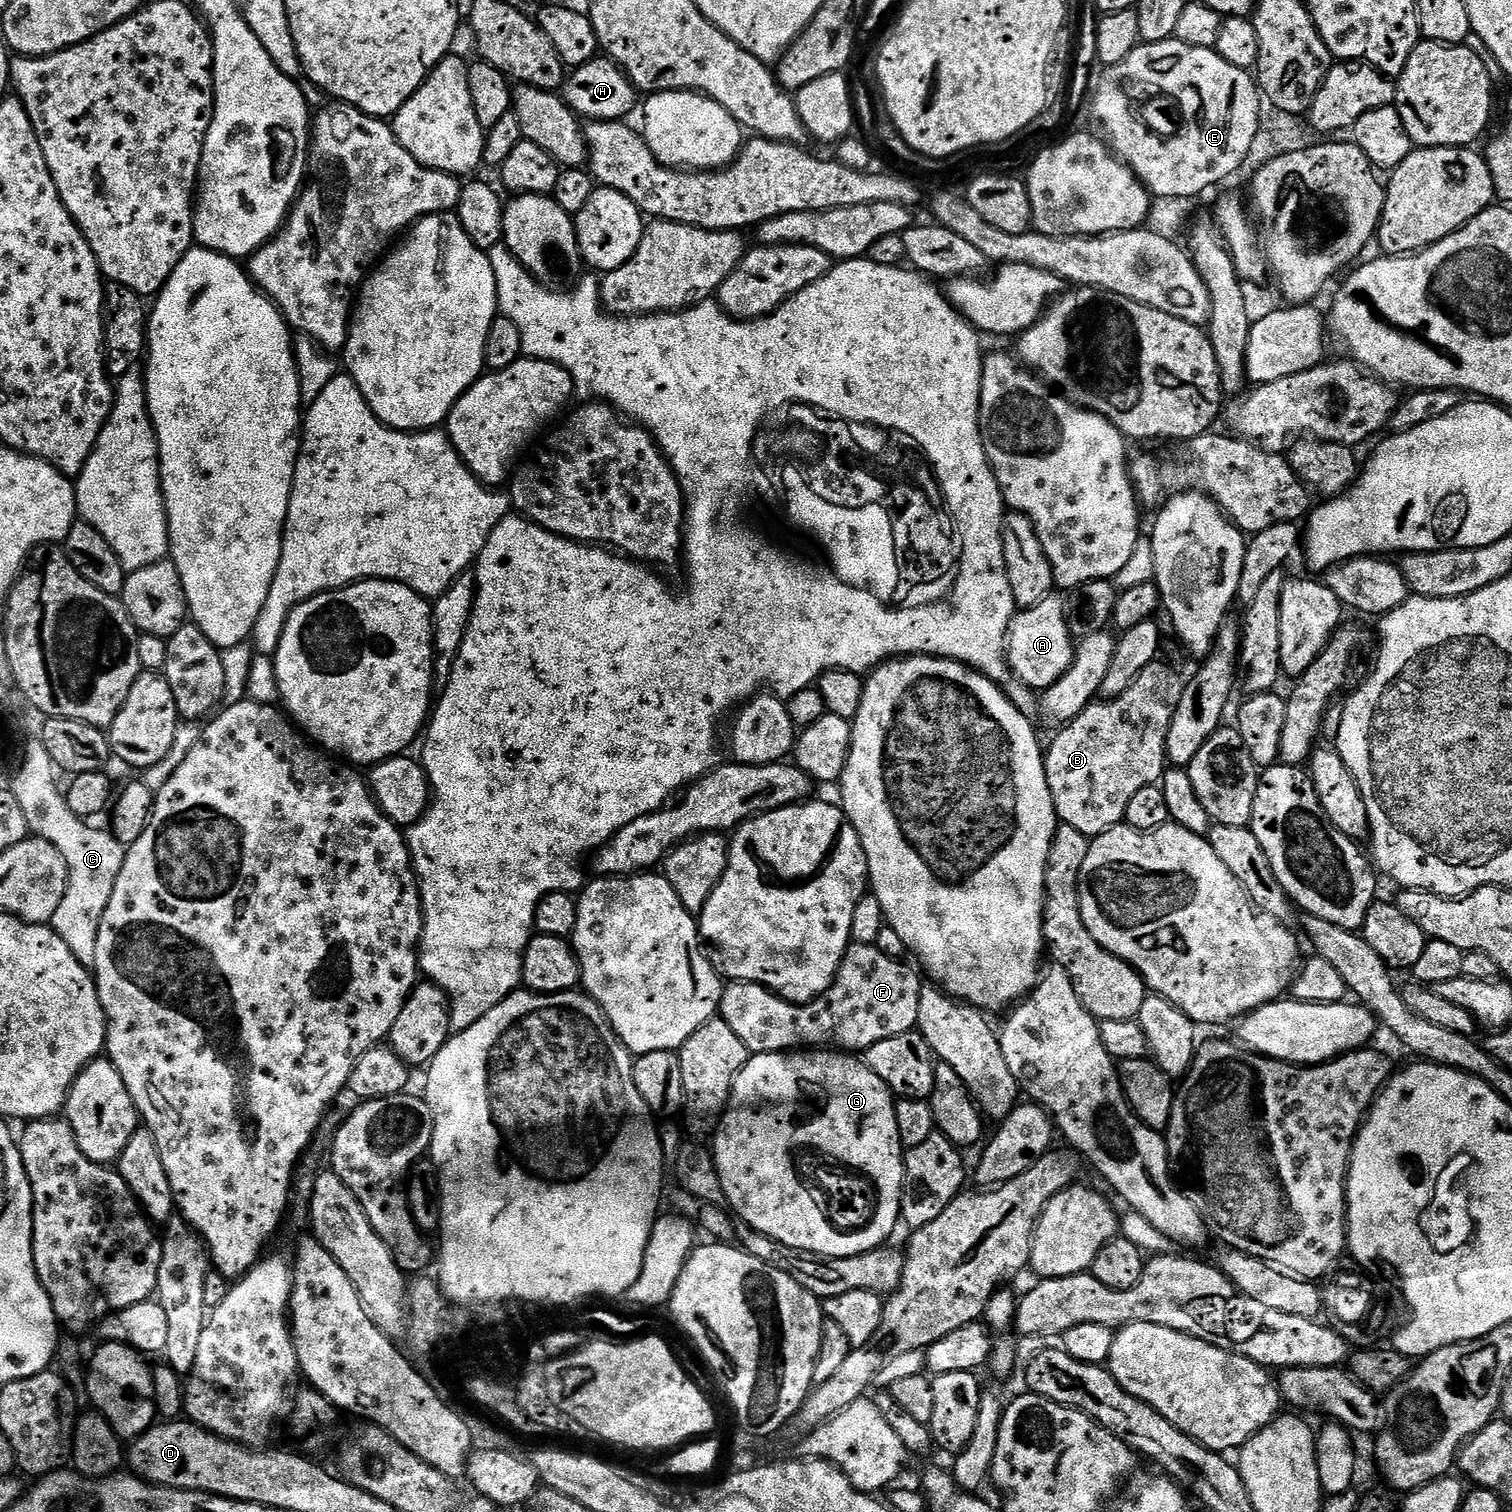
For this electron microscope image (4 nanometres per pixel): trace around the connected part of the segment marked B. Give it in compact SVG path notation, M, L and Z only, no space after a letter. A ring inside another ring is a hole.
M1160 663L1146 666L1146 670L1142 670L1142 674L1138 674L1138 678L1134 678L1134 682L1130 682L1130 686L1113 700L1100 698L1088 704L1071 722L1059 729L1061 732L1046 748L1046 782L1050 786L1056 819L1060 824L1074 826L1074 830L1082 830L1082 834L1089 838L1100 836L1106 830L1124 824L1126 806L1130 806L1130 798L1134 798L1142 786L1159 784L1164 779L1168 764L1166 738L1170 734L1170 722L1174 722L1174 710L1178 710L1178 702L1182 702L1186 680L1170 665Z

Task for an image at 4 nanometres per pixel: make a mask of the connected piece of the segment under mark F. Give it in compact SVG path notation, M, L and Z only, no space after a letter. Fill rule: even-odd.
M855 942L849 944L846 954L840 963L840 969L836 972L834 982L828 987L822 995L814 998L809 1004L792 1004L788 1000L784 1000L781 996L776 995L771 988L764 988L761 984L747 984L741 980L729 983L724 989L722 998L720 999L719 1019L726 1022L726 1026L730 1026L730 1030L734 1030L734 1034L738 1034L738 1038L742 1038L742 1042L748 1047L749 1053L757 1052L786 1052L796 1050L803 1046L808 1050L839 1050L849 1054L863 1054L870 1046L874 1046L874 1042L882 1042L885 1038L894 1038L894 1034L906 1034L916 1028L918 1022L918 998L920 997L920 989L922 987L921 973L911 968L910 965L904 964L903 959L895 960L886 954L882 954L882 950L877 948L875 944L857 944Z

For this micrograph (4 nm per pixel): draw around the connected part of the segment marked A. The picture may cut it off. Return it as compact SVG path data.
M1053 594L1042 598L1038 606L1022 608L1012 618L1008 628L1008 667L1021 684L1033 690L1045 690L1058 682L1070 669L1077 645L1064 613L1065 597Z

